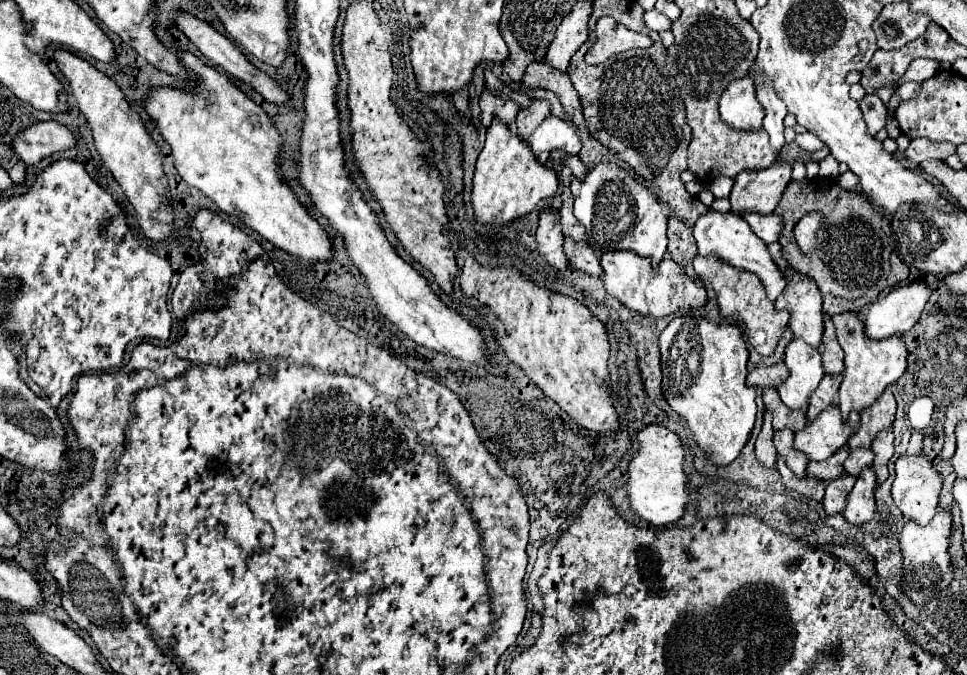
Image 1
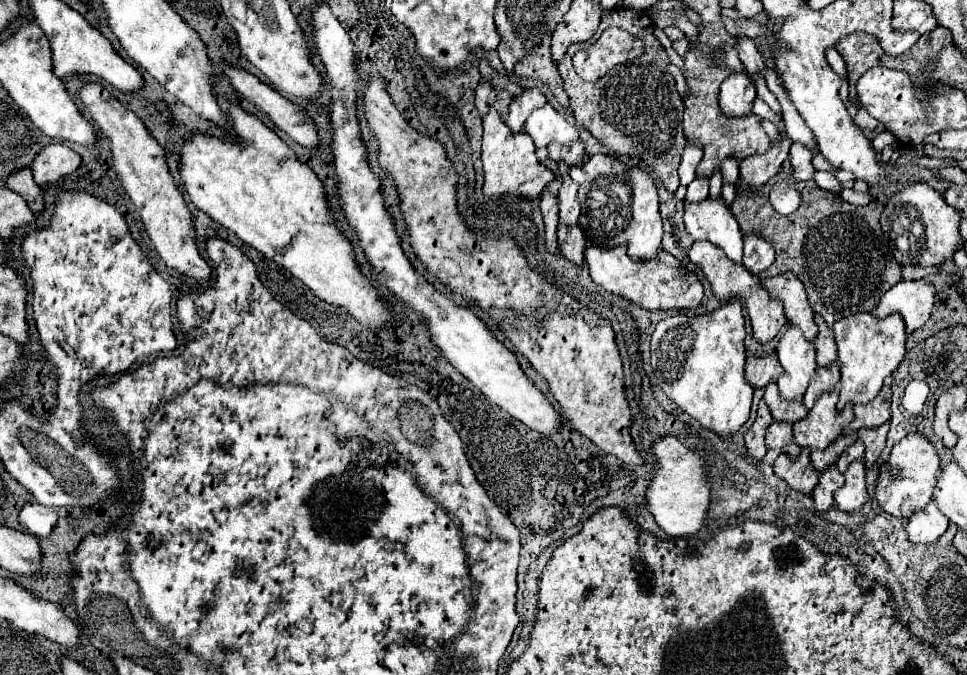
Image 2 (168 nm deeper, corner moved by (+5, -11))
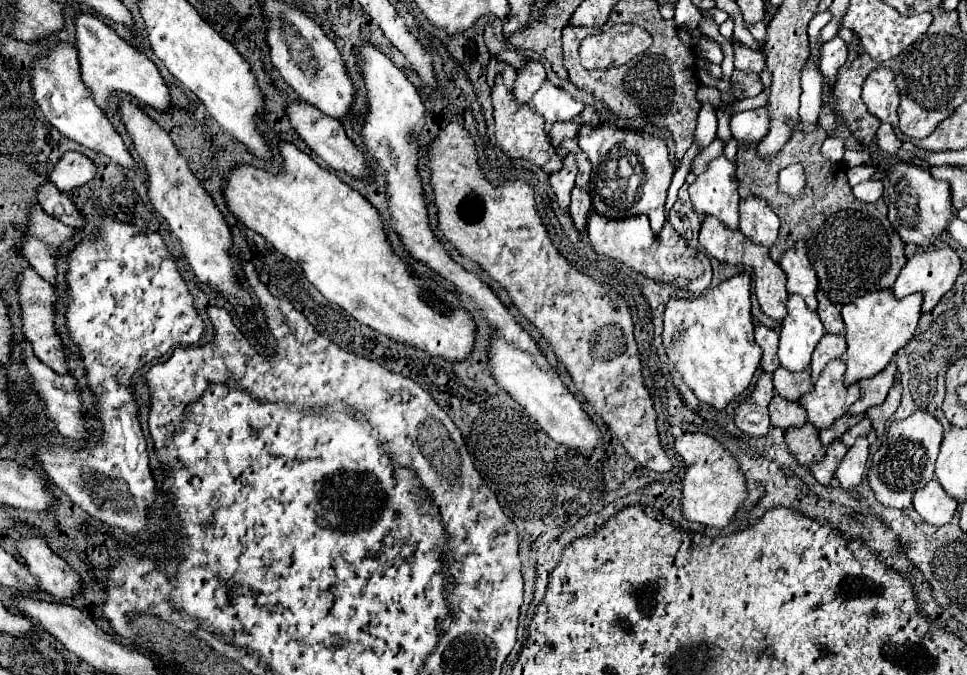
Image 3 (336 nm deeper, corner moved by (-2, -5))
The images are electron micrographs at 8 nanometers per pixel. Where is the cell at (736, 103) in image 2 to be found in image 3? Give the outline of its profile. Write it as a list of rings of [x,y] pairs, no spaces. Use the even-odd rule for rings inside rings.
[[[734,42],[734,66],[738,70],[750,70],[750,72],[762,72],[764,56],[758,50],[752,50],[744,46],[742,42]]]

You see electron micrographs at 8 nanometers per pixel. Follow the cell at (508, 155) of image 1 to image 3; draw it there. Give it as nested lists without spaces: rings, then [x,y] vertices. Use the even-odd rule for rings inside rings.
[[[496,76],[496,84],[492,88],[492,102],[494,102],[494,120],[496,120],[496,140],[502,150],[512,158],[524,158],[542,166],[548,172],[558,172],[562,168],[562,158],[558,150],[552,146],[548,134],[544,132],[544,118],[528,104],[518,104],[516,96],[504,86],[502,76]]]

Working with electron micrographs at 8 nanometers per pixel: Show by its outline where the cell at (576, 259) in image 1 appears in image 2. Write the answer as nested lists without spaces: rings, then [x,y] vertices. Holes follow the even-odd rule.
[[[559,224],[557,238],[559,238],[559,254],[563,254],[571,264],[583,266],[587,242],[585,242],[585,238],[583,238],[581,228],[579,228],[579,226],[565,228],[563,224]]]

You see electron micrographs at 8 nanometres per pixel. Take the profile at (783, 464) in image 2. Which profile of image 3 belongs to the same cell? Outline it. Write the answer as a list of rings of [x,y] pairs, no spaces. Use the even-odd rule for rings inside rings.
[[[808,422],[800,428],[786,430],[786,444],[790,452],[798,458],[798,462],[804,466],[810,466],[816,460],[822,460],[826,454],[826,448],[820,444],[816,426]]]

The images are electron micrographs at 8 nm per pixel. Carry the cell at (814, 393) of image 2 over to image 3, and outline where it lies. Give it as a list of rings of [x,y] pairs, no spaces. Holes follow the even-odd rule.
[[[824,334],[820,338],[820,344],[816,346],[816,352],[812,352],[812,364],[810,364],[812,380],[816,382],[816,378],[820,376],[820,372],[828,364],[828,360],[844,358],[844,352],[846,352],[846,340],[844,340],[844,336]]]

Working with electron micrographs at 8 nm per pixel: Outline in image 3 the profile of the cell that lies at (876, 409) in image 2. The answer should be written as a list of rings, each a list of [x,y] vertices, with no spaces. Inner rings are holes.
[[[896,362],[888,364],[880,376],[872,376],[872,380],[860,380],[860,398],[848,408],[850,414],[864,414],[870,406],[878,406],[888,396],[888,390],[892,388],[896,378]]]

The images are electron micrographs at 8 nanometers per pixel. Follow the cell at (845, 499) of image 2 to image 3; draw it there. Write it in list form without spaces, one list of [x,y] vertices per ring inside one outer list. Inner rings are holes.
[[[860,436],[848,448],[846,456],[838,464],[838,480],[840,480],[842,488],[850,490],[856,484],[860,484],[862,474],[866,470],[866,460],[868,460],[868,440],[866,440],[866,436]]]

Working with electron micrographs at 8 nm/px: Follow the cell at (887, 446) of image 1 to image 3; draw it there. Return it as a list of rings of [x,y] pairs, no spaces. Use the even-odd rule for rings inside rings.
[[[896,380],[892,386],[892,392],[888,392],[888,400],[884,400],[884,404],[880,404],[876,408],[868,408],[866,416],[872,420],[872,428],[876,430],[878,436],[884,436],[886,422],[896,412],[898,404],[900,404],[900,396],[902,396],[902,386],[900,386],[900,380]]]

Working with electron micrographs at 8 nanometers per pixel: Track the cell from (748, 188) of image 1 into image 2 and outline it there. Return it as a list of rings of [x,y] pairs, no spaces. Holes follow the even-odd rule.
[[[787,138],[783,144],[773,142],[771,150],[767,150],[763,156],[757,154],[753,158],[743,160],[739,166],[741,186],[749,188],[751,192],[755,192],[755,188],[763,188],[781,170],[783,160],[789,156],[789,148],[791,140]]]

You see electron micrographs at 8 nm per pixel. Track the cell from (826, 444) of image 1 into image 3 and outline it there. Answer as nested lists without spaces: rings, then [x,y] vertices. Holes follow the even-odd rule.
[[[836,358],[820,372],[812,392],[804,394],[800,404],[808,412],[808,422],[816,428],[828,428],[836,418],[848,412],[858,396],[858,384],[844,384],[844,362],[842,358]]]

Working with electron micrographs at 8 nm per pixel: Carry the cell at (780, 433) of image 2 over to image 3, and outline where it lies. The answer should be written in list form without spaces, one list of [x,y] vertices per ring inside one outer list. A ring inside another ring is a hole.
[[[776,394],[770,402],[770,420],[772,426],[786,430],[790,426],[802,426],[806,422],[806,412],[798,402],[784,400],[782,396]]]

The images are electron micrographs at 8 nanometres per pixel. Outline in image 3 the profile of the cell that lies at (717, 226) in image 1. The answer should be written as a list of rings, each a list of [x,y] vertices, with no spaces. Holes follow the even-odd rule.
[[[726,156],[714,158],[690,184],[690,200],[702,214],[712,214],[730,228],[738,228],[736,164]]]

